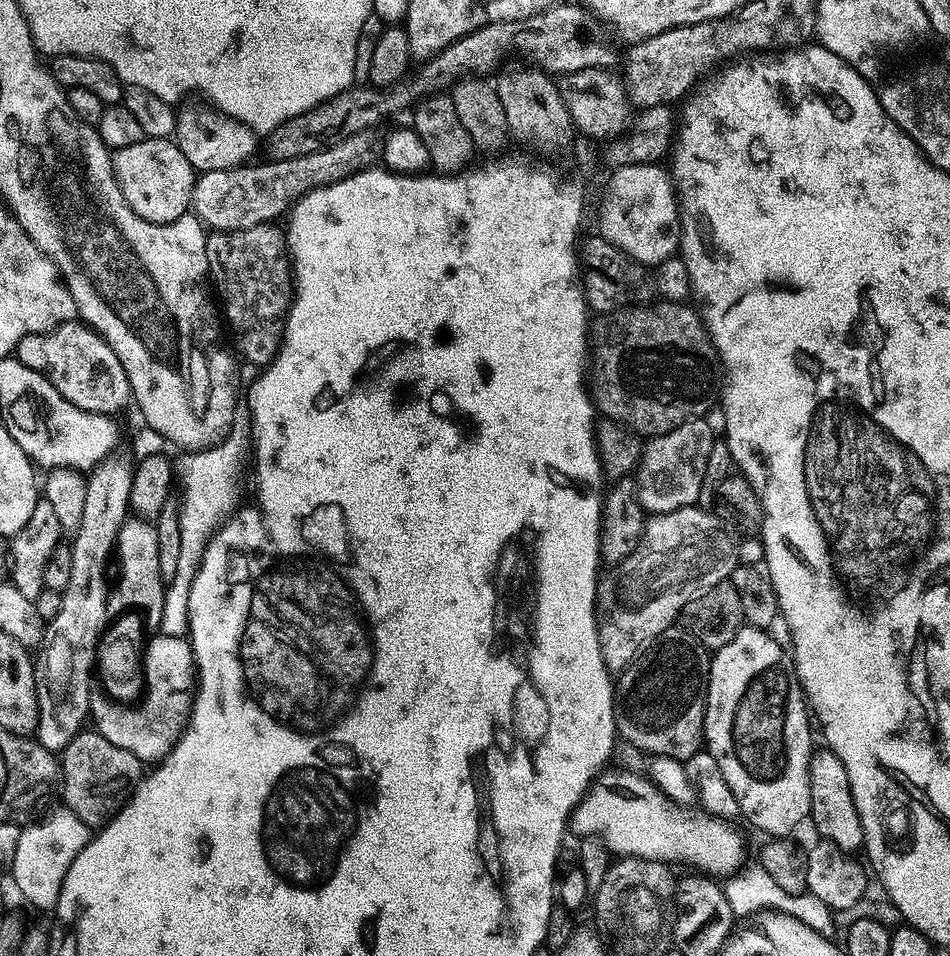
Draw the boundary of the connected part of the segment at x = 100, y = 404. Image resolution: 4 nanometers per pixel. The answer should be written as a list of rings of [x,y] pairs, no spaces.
[[[75,319],[65,320],[49,332],[30,334],[18,342],[14,355],[22,362],[22,366],[30,366],[30,370],[45,376],[54,386],[54,390],[58,390],[58,394],[62,394],[66,402],[78,406],[78,410],[112,416],[122,411],[127,404],[133,403],[130,382],[126,378],[126,370],[122,370],[122,362],[118,362],[118,354],[114,354],[114,350],[110,350],[105,340],[83,322],[77,322]]]

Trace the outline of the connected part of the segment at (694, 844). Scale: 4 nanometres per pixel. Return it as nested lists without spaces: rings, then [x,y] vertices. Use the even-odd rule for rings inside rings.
[[[605,770],[596,777],[591,788],[588,789],[588,793],[583,796],[578,802],[578,806],[572,812],[570,817],[570,828],[574,833],[578,832],[579,837],[587,836],[590,833],[596,833],[600,836],[605,846],[608,848],[609,853],[617,854],[620,856],[625,855],[640,855],[644,859],[662,859],[666,862],[673,862],[672,860],[682,860],[684,858],[690,858],[692,860],[700,860],[710,866],[716,866],[718,864],[728,864],[736,855],[740,852],[740,836],[732,829],[733,825],[723,821],[712,821],[707,815],[701,814],[699,811],[693,810],[688,806],[681,806],[668,801],[665,797],[661,796],[660,791],[655,787],[649,779],[646,779],[643,775],[636,775],[629,771],[623,770]]]

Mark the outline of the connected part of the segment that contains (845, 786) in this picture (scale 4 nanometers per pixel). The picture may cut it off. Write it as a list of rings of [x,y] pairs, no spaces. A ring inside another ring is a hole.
[[[826,746],[813,751],[808,767],[810,782],[810,824],[816,827],[821,841],[830,843],[844,854],[860,852],[864,846],[864,831],[858,818],[858,810],[854,806],[854,798],[850,790],[850,778],[846,778],[846,766],[842,766],[842,758],[834,754]]]

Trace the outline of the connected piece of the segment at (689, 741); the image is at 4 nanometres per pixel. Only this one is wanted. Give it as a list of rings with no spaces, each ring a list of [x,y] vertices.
[[[673,626],[653,640],[623,672],[614,684],[616,731],[619,739],[633,743],[649,757],[665,756],[688,760],[704,744],[704,707],[708,705],[709,649],[700,644],[683,627]]]

